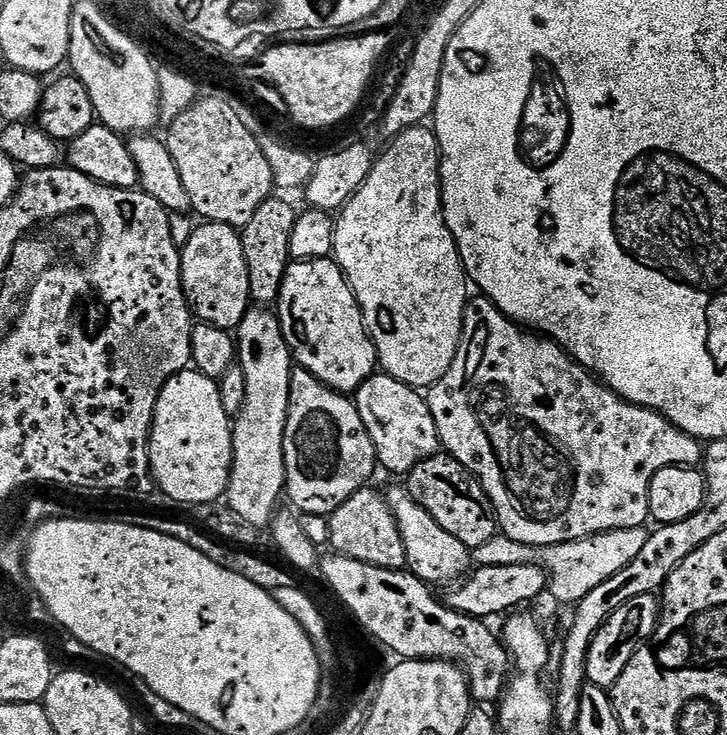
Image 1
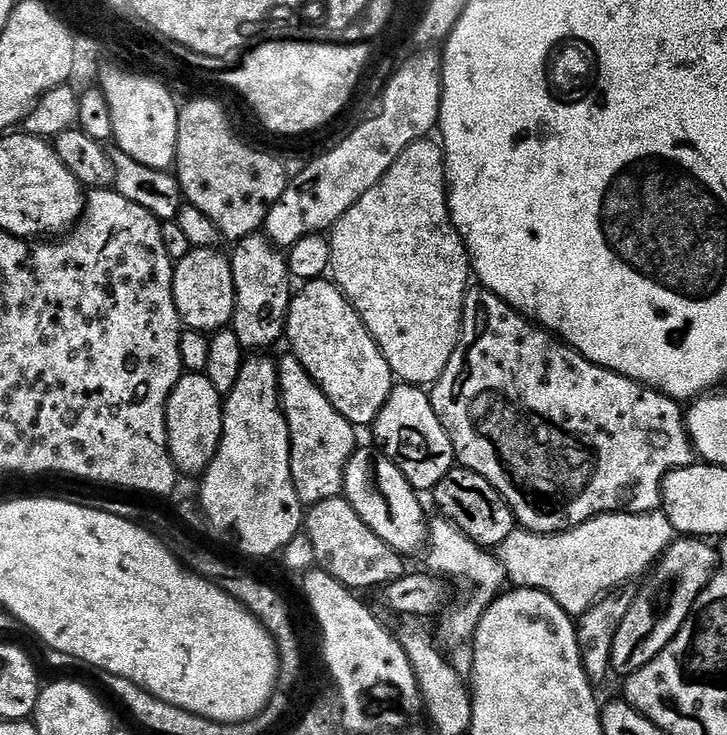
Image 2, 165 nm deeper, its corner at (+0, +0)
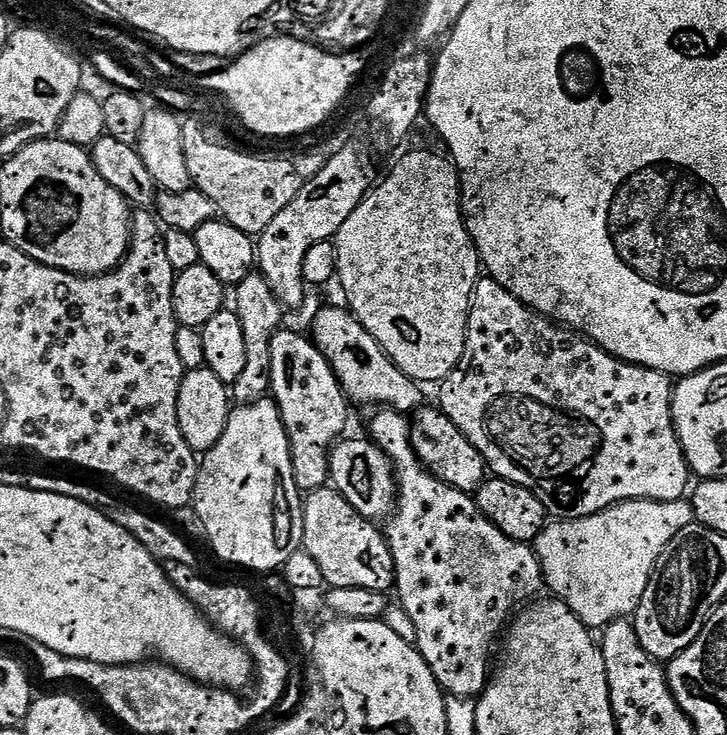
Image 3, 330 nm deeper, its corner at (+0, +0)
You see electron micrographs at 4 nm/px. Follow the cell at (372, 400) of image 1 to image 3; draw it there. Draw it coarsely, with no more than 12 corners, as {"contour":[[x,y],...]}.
{"contour":[[439,407],[411,417],[412,449],[433,476],[469,494],[482,454]]}

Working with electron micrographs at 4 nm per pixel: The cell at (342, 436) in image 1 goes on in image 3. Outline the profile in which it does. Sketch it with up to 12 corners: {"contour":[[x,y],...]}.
{"contour":[[305,333],[272,339],[294,482],[329,483],[350,404]]}

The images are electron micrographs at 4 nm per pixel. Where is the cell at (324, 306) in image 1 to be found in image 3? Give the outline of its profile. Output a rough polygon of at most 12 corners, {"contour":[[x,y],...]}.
{"contour":[[347,307],[322,309],[310,336],[353,405],[405,414],[421,385]]}

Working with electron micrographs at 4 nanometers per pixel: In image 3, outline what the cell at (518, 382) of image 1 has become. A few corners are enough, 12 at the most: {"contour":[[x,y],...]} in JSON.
{"contour":[[477,280],[440,411],[556,520],[689,491],[673,381]]}

